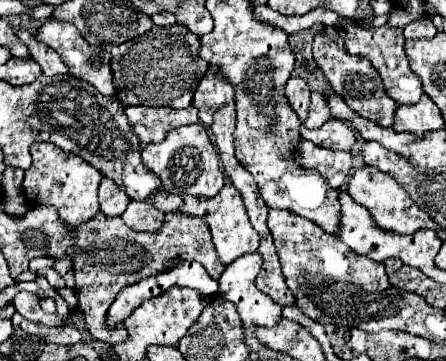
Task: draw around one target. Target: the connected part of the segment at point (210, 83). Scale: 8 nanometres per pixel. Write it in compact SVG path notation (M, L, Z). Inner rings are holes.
M208 69L206 75L200 79L196 91L194 91L194 99L192 99L192 105L198 109L198 117L200 121L210 127L212 121L214 121L214 113L228 105L228 103L234 103L234 89L230 83L224 83L216 73L214 69Z

